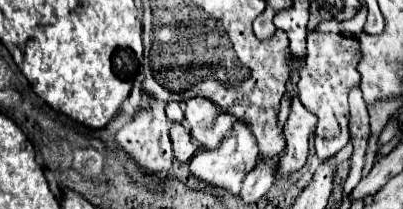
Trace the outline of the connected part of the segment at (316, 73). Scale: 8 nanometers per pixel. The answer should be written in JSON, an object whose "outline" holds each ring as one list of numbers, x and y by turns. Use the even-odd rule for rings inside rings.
{"outline":[[308,31,308,55,298,81,298,97,302,105,316,115,316,153,320,161,334,157,350,141,348,129,348,93,360,85,360,47,356,37,342,33]]}

